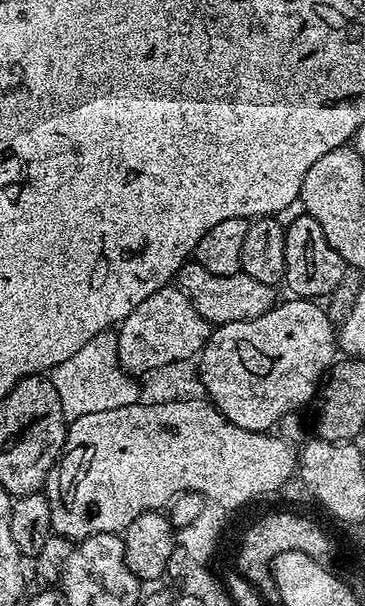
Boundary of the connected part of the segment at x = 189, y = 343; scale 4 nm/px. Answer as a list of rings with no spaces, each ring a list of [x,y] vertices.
[[[169,285],[150,293],[134,312],[127,315],[117,330],[118,355],[121,367],[132,375],[145,375],[160,365],[180,362],[183,359],[195,360],[211,337],[213,328],[194,309],[194,305],[186,297],[186,293],[179,286]]]

